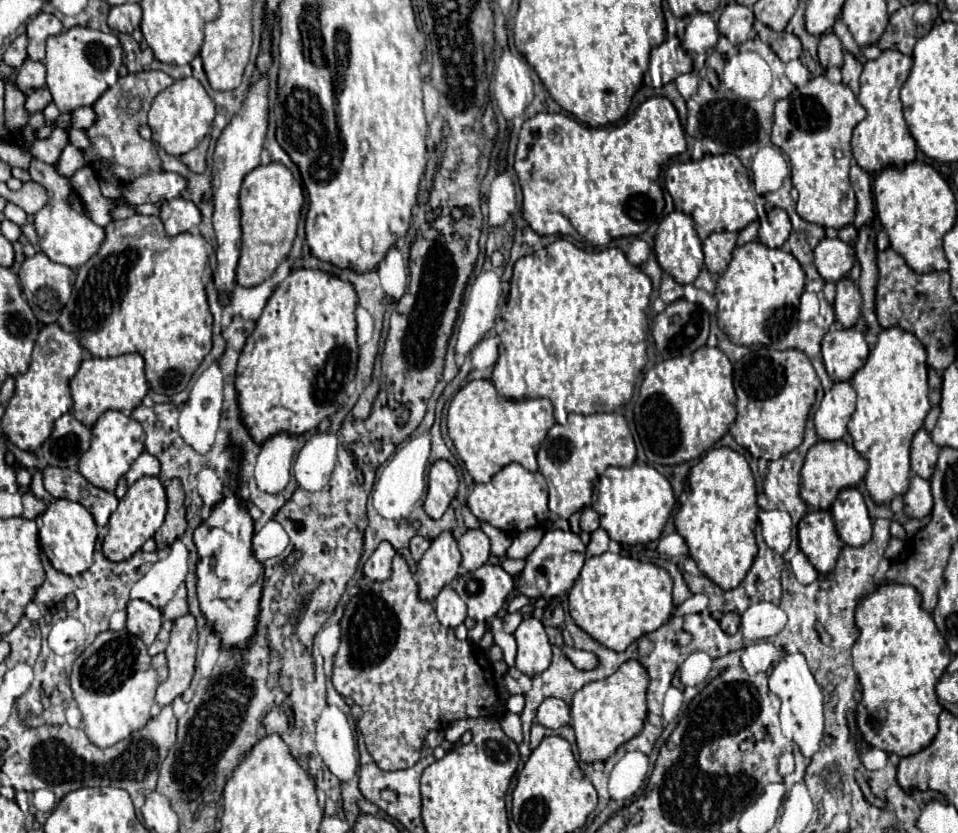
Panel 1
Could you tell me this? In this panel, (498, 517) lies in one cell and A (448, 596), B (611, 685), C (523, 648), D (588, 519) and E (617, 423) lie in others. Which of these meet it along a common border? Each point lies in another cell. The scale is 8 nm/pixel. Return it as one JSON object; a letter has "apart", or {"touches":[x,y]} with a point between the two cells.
{"A":"apart","B":"apart","C":"apart","D":"apart","E":{"touches":[547,488]}}

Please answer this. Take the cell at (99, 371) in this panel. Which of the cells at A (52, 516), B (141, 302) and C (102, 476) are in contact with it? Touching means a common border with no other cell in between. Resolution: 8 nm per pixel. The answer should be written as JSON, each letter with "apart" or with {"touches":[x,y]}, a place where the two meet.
{"A":"apart","B":{"touches":[131,353]},"C":{"touches":[107,411]}}

